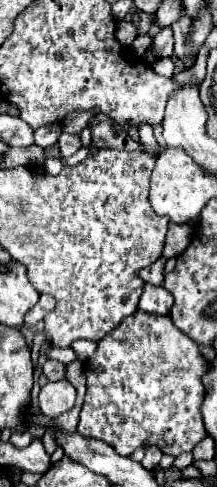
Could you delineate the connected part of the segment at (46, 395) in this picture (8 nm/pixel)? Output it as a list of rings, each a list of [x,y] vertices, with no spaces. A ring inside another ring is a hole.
[[[67,380],[47,382],[39,392],[39,406],[43,414],[59,416],[63,412],[69,412],[73,404],[75,404],[75,388]]]

